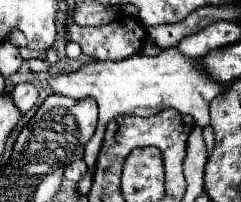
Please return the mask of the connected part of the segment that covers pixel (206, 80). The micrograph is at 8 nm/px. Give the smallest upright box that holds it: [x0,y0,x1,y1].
[48,48,224,170]

